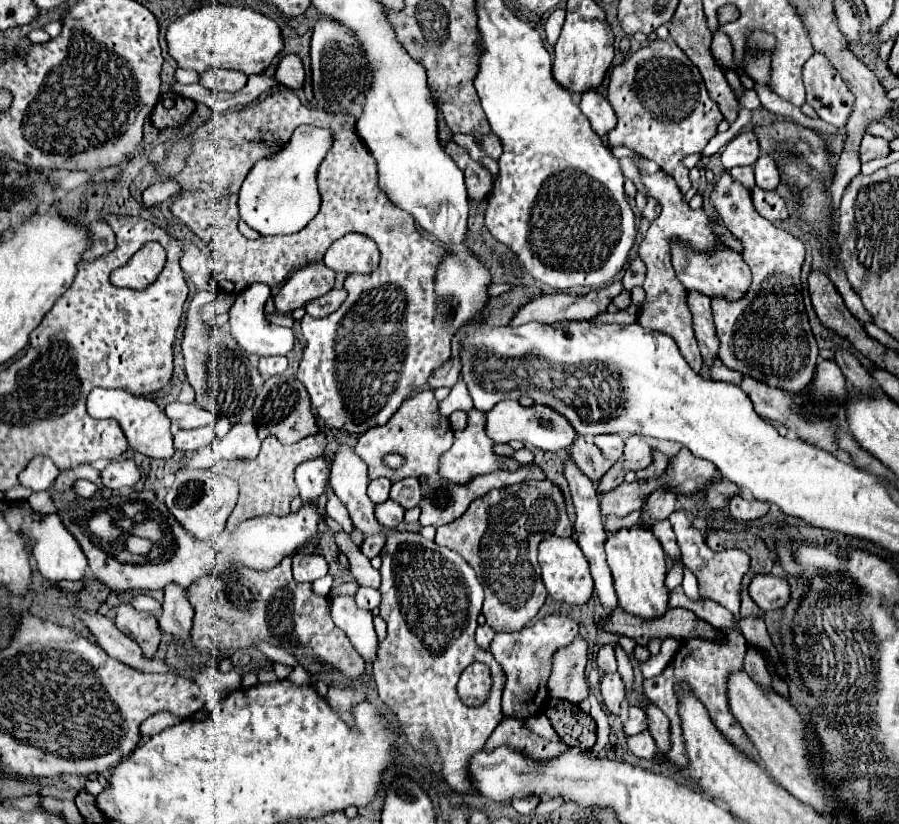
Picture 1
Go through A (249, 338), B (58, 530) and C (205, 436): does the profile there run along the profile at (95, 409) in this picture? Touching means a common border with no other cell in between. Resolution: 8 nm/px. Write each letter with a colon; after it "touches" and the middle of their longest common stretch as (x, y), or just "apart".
A: apart
B: apart
C: touches (172, 439)

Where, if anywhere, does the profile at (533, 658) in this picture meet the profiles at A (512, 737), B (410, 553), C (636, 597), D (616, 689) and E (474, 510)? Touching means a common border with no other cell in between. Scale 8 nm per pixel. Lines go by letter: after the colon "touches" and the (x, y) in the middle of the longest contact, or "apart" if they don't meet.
A: touches (518, 719)
B: touches (504, 682)
C: apart
D: apart
E: touches (511, 631)

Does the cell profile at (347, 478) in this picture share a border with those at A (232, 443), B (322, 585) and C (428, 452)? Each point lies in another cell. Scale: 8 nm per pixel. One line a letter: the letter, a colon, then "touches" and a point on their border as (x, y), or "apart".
A: apart
B: apart
C: touches (362, 459)

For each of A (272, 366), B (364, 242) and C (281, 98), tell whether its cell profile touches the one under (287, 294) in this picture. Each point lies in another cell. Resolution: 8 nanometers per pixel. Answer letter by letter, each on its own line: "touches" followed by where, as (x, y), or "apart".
A: apart
B: touches (328, 266)
C: touches (303, 266)

